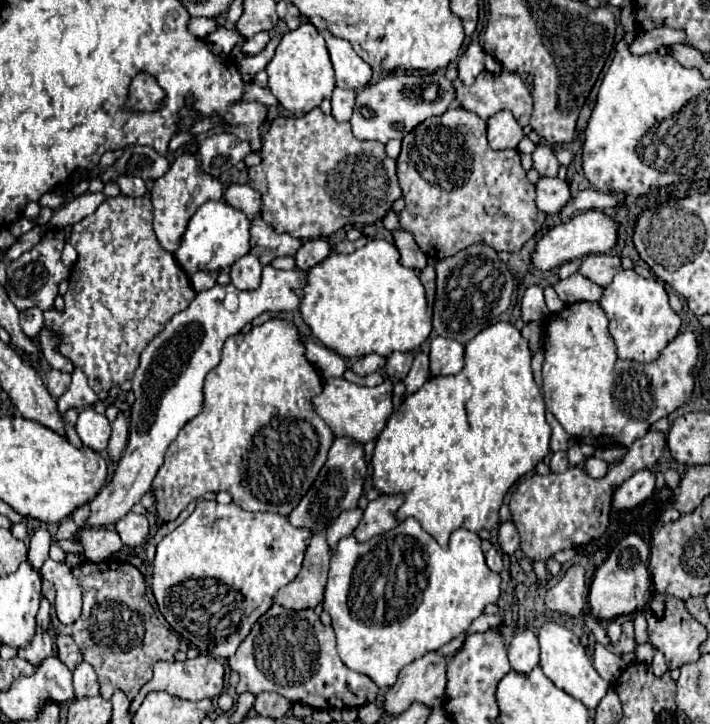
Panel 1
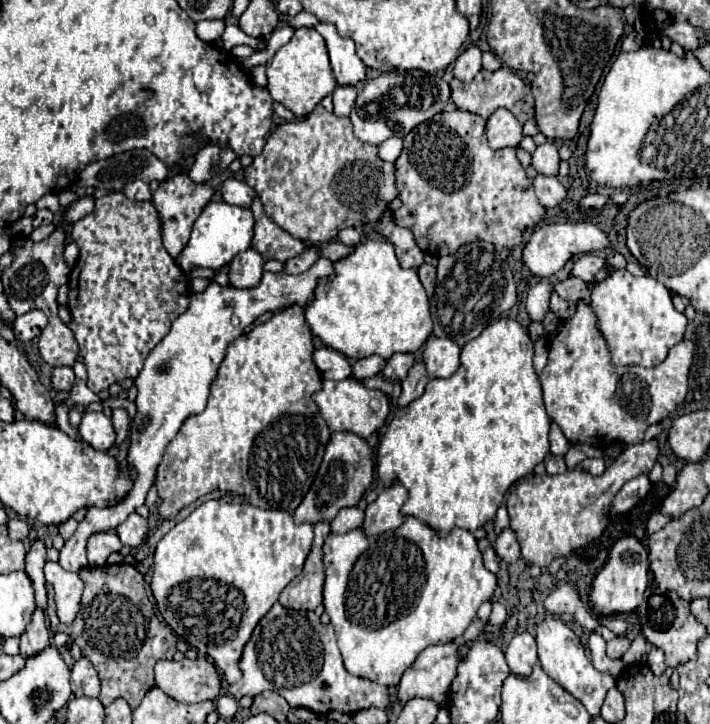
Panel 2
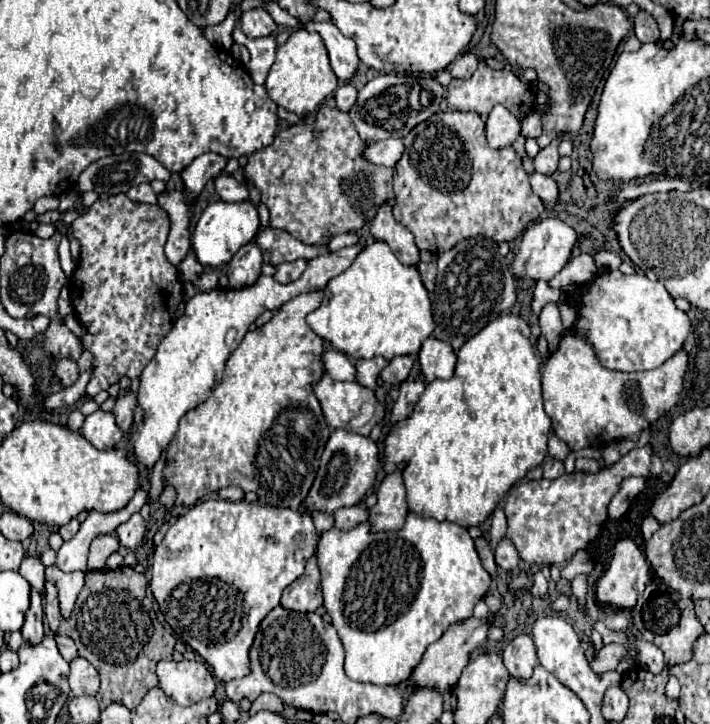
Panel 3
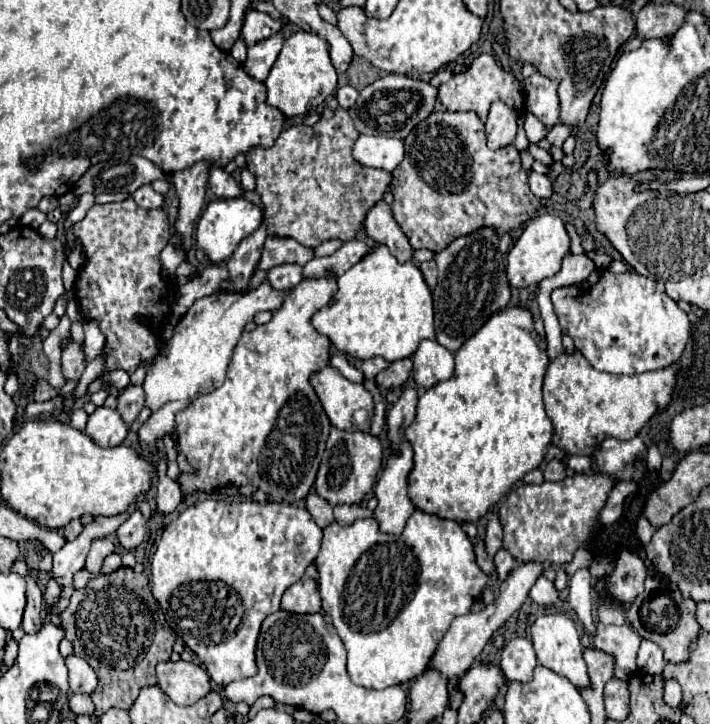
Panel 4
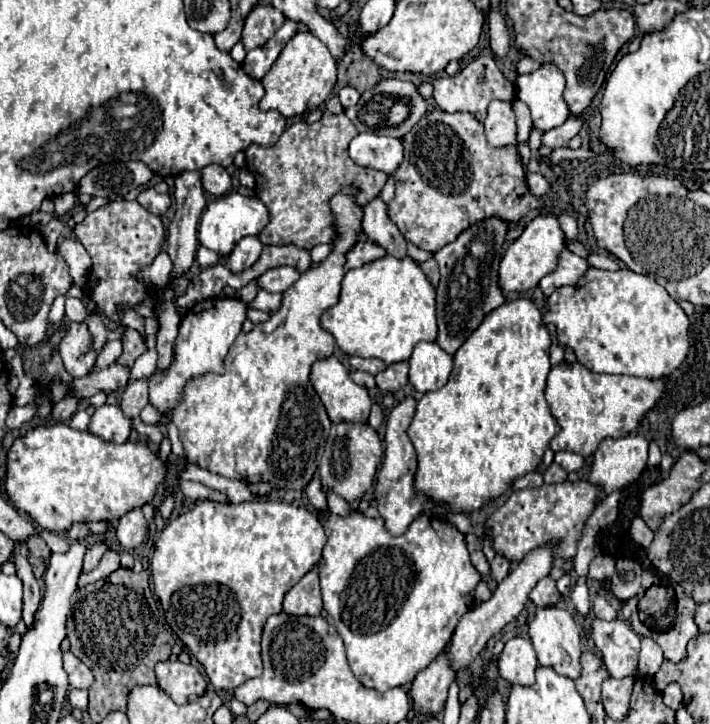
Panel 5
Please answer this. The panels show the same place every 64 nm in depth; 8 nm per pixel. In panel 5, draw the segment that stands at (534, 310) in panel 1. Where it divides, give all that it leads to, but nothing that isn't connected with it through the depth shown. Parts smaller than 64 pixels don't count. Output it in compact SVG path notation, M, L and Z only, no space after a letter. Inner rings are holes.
M590 268L586 272L586 276L574 284L574 286L562 286L558 288L552 296L550 296L550 308L548 312L544 314L544 322L552 322L556 324L558 328L558 342L562 346L570 346L574 352L576 352L576 358L578 362L582 362L588 370L592 372L598 372L598 374L626 374L626 376L640 376L640 378L660 378L660 376L668 376L672 370L676 370L684 358L688 356L688 346L690 346L690 338L688 338L688 328L690 328L690 320L688 316L684 314L684 310L678 306L678 302L674 298L668 296L666 288L660 286L656 280L648 278L648 276L642 276L642 274L636 274L628 268L622 268L622 270L616 270L616 272L608 272L608 270L596 270L596 268Z

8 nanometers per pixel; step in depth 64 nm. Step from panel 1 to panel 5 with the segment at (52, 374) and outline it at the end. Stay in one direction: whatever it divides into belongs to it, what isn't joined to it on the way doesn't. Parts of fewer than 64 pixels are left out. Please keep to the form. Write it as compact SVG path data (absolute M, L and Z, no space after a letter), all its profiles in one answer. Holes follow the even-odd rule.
M70 322L68 334L60 342L60 358L66 372L72 378L88 376L88 370L94 366L98 352L90 350L90 334L84 322Z

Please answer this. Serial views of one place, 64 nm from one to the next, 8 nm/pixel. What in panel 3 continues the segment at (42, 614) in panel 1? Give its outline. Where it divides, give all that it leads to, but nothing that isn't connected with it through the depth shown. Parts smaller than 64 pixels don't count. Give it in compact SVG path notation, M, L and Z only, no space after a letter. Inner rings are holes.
M26 556L26 558L22 560L22 566L20 566L18 572L30 582L30 586L32 586L36 592L40 592L40 596L44 594L44 584L46 584L46 580L44 580L44 566L42 566L42 562L40 562L40 556Z

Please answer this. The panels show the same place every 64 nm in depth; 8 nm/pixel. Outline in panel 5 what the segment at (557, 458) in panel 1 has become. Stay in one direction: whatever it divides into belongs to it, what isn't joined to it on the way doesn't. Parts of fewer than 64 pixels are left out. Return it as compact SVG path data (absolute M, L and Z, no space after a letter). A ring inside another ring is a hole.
M552 462L552 464L544 470L544 482L546 482L546 484L566 482L566 476L568 476L568 472L566 472L562 466L558 466L556 462Z

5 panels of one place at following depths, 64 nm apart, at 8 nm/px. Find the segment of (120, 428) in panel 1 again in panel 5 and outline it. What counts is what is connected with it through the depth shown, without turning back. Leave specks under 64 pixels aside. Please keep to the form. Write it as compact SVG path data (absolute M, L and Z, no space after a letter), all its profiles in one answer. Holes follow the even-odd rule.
M146 378L130 380L120 398L120 408L124 416L128 416L130 420L136 418L146 404L148 404L148 380Z

